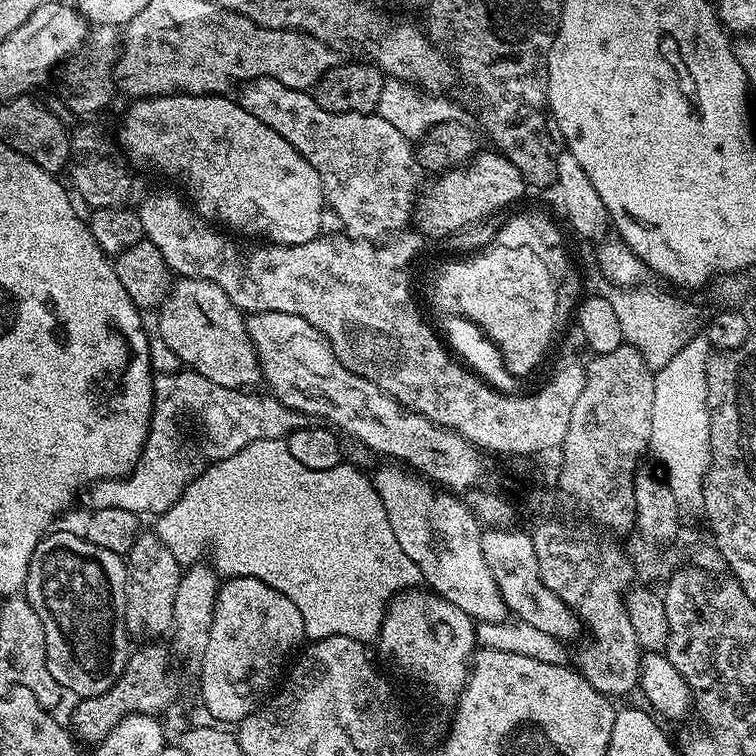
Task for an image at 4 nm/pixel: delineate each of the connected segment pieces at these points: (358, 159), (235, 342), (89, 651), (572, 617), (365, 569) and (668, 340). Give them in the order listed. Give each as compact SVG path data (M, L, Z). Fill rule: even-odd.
M259 76L257 80L241 83L239 88L239 104L247 112L254 114L258 122L266 124L270 130L286 138L286 142L290 142L290 146L294 146L294 150L298 150L298 154L302 154L302 158L310 162L310 166L314 166L324 187L327 207L342 218L343 231L347 235L354 236L357 240L376 242L381 238L403 233L407 229L404 227L413 223L414 205L418 200L418 188L416 192L418 161L408 137L403 136L394 126L377 114L327 112L317 102L315 95L286 86L269 76Z
M184 276L173 283L167 298L158 309L160 315L160 336L171 355L180 359L181 365L191 371L202 374L212 382L230 388L249 389L257 387L263 381L263 372L260 369L260 360L248 336L246 316L236 303L229 298L213 280L204 280L200 276ZM224 352L232 359L232 368L224 368Z
M49 531L44 539L38 542L38 546L28 563L28 578L24 581L22 588L28 597L30 606L34 606L34 614L38 614L38 618L42 618L42 630L46 630L46 662L50 666L50 674L54 674L54 678L65 693L73 692L76 698L98 696L114 686L116 679L123 674L124 665L128 663L130 655L128 632L124 629L124 620L126 621L126 594L124 593L126 566L118 554L114 554L110 550L102 550L102 546L94 546L89 540L85 540L83 535L76 533L75 536L72 532L56 531Z
M489 527L481 531L481 550L485 555L486 565L494 576L494 582L501 592L507 611L517 621L534 626L534 630L542 630L542 634L550 634L554 638L571 642L582 632L580 617L569 610L566 602L558 598L558 594L540 581L538 558L532 545L532 537L527 531L512 532L507 527Z
M283 439L254 441L253 444L238 450L238 454L230 454L230 458L218 460L207 465L208 469L201 471L199 475L189 484L188 489L170 506L170 510L159 513L155 517L156 528L154 535L165 544L174 554L174 558L182 566L191 566L201 559L200 551L205 548L212 555L211 567L215 568L221 577L231 578L233 576L253 576L266 586L286 594L294 606L298 606L298 614L302 614L304 623L304 635L309 641L330 638L331 636L345 636L354 638L361 642L368 642L368 639L375 637L380 631L380 624L384 620L384 610L389 600L401 590L408 590L413 587L415 580L421 579L420 570L406 556L394 533L390 528L390 520L387 518L386 507L382 498L376 492L373 481L368 476L364 477L356 468L351 468L348 462L341 462L330 470L306 470L298 458L290 454L287 443Z
M633 286L611 287L607 293L608 301L614 307L614 314L621 323L625 343L636 348L654 372L663 369L668 362L686 347L693 337L699 335L708 314L694 304L660 296L646 291L646 288Z

